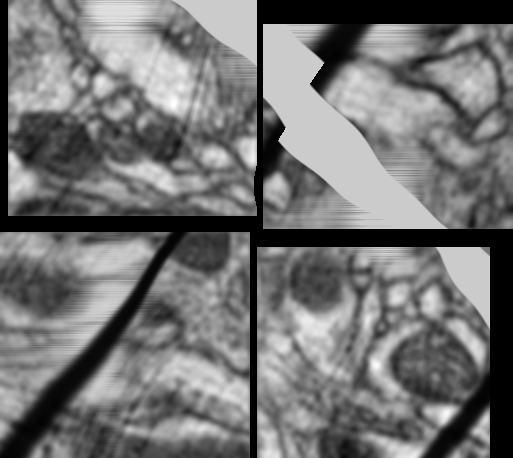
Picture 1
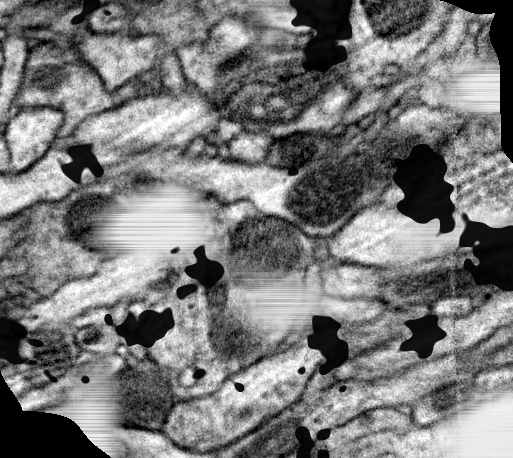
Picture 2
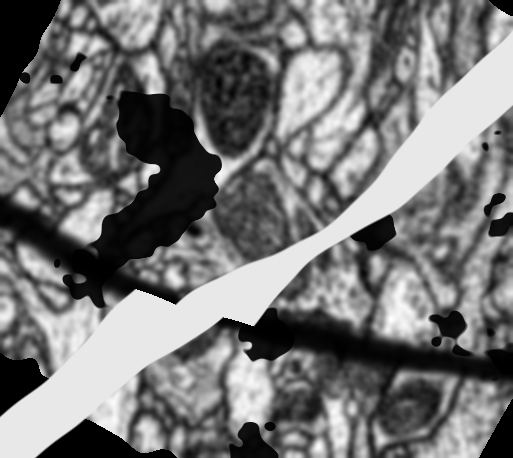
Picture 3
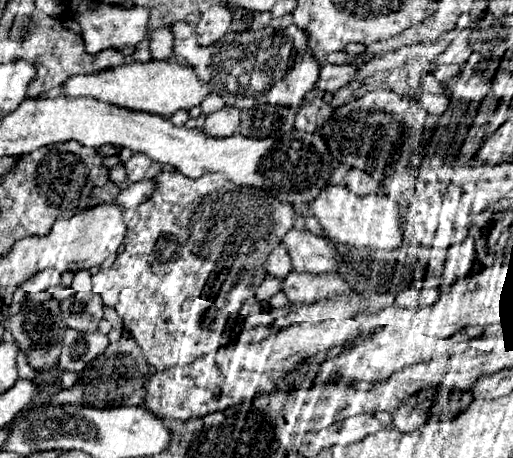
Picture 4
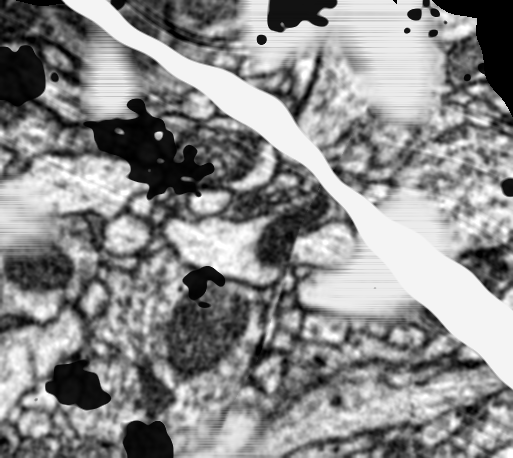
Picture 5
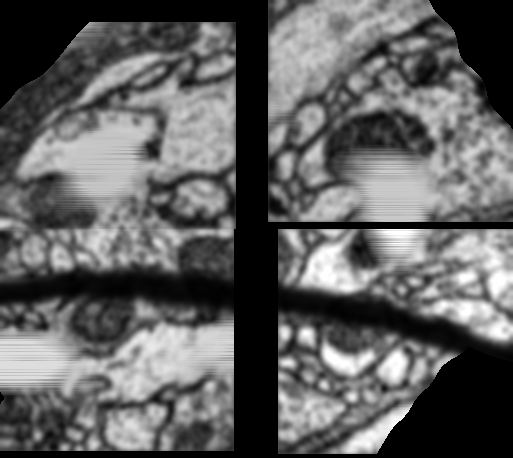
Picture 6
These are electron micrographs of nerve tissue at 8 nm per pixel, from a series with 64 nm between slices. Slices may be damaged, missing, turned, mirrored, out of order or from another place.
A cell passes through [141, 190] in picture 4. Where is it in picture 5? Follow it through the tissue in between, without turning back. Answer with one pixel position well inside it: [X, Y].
[94, 300]

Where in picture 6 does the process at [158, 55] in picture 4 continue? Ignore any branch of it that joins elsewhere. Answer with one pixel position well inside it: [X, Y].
[307, 334]

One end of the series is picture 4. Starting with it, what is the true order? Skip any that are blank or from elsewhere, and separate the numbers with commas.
4, 2, 3, 5, 1, 6

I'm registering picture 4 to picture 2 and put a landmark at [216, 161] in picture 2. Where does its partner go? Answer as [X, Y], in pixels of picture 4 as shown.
[191, 133]

